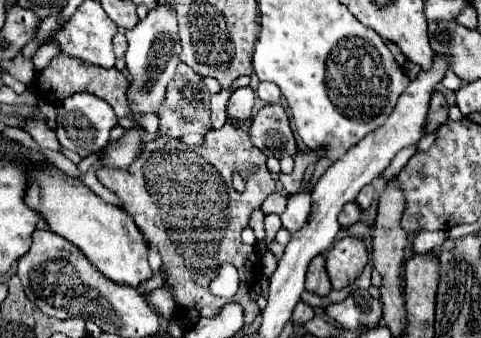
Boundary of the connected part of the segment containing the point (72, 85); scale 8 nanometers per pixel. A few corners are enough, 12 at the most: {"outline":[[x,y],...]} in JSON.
{"outline":[[58,54],[36,74],[40,94],[60,104],[76,92],[106,100],[118,118],[158,132],[156,114],[134,114],[128,82],[100,68]]}

